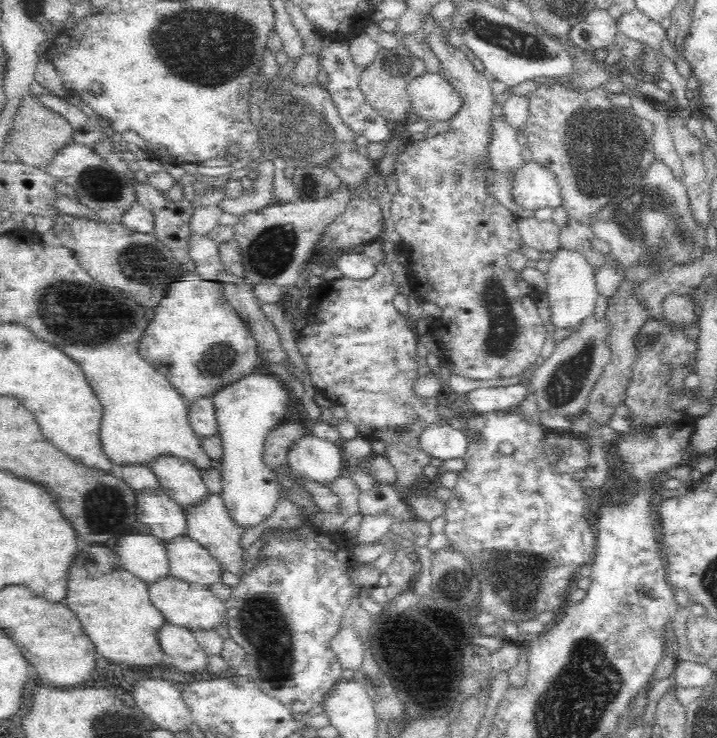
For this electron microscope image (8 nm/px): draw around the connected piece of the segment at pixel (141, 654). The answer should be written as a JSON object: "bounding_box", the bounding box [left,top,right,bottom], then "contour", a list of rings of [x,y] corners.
{"bounding_box":[66,544,168,666],"contour":[[[83,544],[80,558],[70,570],[66,606],[80,620],[96,644],[98,654],[118,666],[158,666],[164,651],[158,633],[168,623],[154,607],[149,586],[123,568],[119,556],[104,546]]]}

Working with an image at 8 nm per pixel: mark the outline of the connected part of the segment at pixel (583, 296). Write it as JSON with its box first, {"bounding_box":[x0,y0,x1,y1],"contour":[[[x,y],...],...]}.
{"bounding_box":[544,246,598,328],"contour":[[[560,246],[549,260],[544,276],[547,284],[545,298],[549,302],[551,320],[555,326],[560,328],[577,327],[584,319],[594,314],[594,306],[596,306],[596,298],[598,298],[595,271],[583,254]]]}

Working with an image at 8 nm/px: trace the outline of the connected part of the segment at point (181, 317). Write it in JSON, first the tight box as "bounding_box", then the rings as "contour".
{"bounding_box":[139,275,262,404],"contour":[[[188,275],[168,287],[166,296],[155,307],[152,322],[140,340],[139,353],[178,389],[188,404],[199,398],[211,397],[233,382],[252,374],[262,361],[252,332],[225,297],[222,284],[216,280],[199,279],[194,275]]]}

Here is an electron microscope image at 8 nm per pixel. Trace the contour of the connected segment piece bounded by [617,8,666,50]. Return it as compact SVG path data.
M638 8L622 16L621 21L617 24L618 30L626 36L635 41L647 42L656 50L662 50L660 40L665 38L665 26L666 22L653 19Z

